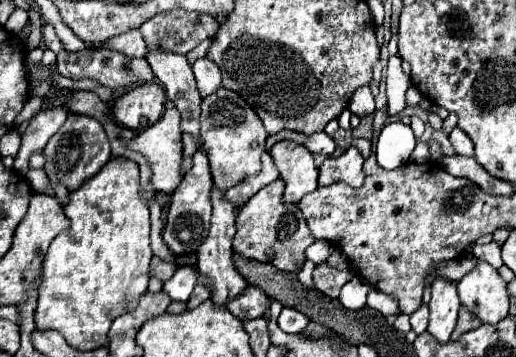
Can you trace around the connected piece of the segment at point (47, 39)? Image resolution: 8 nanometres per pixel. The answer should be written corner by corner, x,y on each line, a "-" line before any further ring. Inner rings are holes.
46,24
45,29
43,29
43,43
45,43
45,47
51,49
53,53
63,51
63,43
59,41
59,37
57,37
55,29
53,29
51,24

